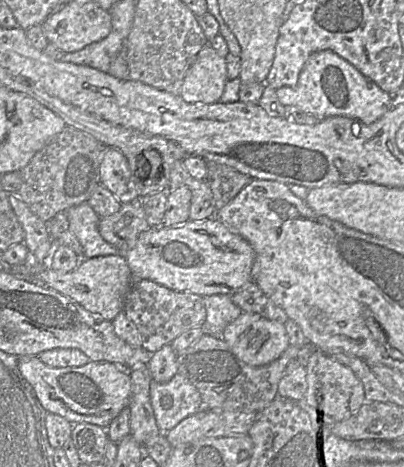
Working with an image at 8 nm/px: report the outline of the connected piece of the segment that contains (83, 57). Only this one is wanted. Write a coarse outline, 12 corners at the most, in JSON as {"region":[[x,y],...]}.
{"region":[[111,30],[105,38],[61,61],[108,72],[123,38]]}

